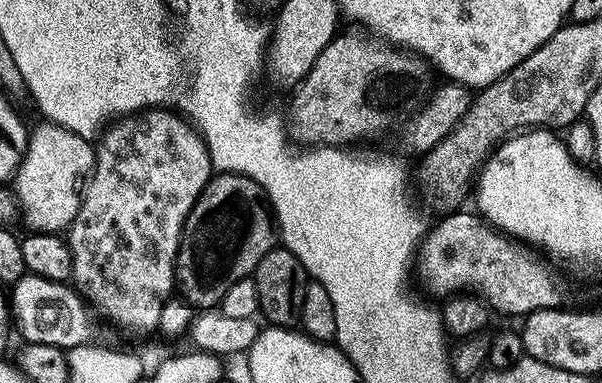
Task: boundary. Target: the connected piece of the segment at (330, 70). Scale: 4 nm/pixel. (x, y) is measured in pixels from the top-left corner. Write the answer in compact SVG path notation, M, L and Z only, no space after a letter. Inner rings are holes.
M361 31L344 32L324 46L293 93L288 128L299 145L354 146L350 144L357 140L370 140L393 124L401 125L435 83L435 73L422 57Z

